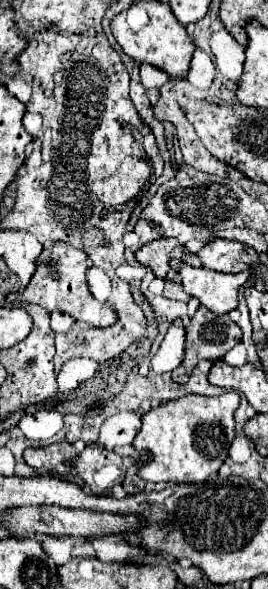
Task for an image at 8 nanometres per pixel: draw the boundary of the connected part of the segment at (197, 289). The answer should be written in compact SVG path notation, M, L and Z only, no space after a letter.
M180 264L178 274L184 292L198 298L202 306L216 314L228 314L238 306L238 288L250 278L250 272L220 274L186 264Z

